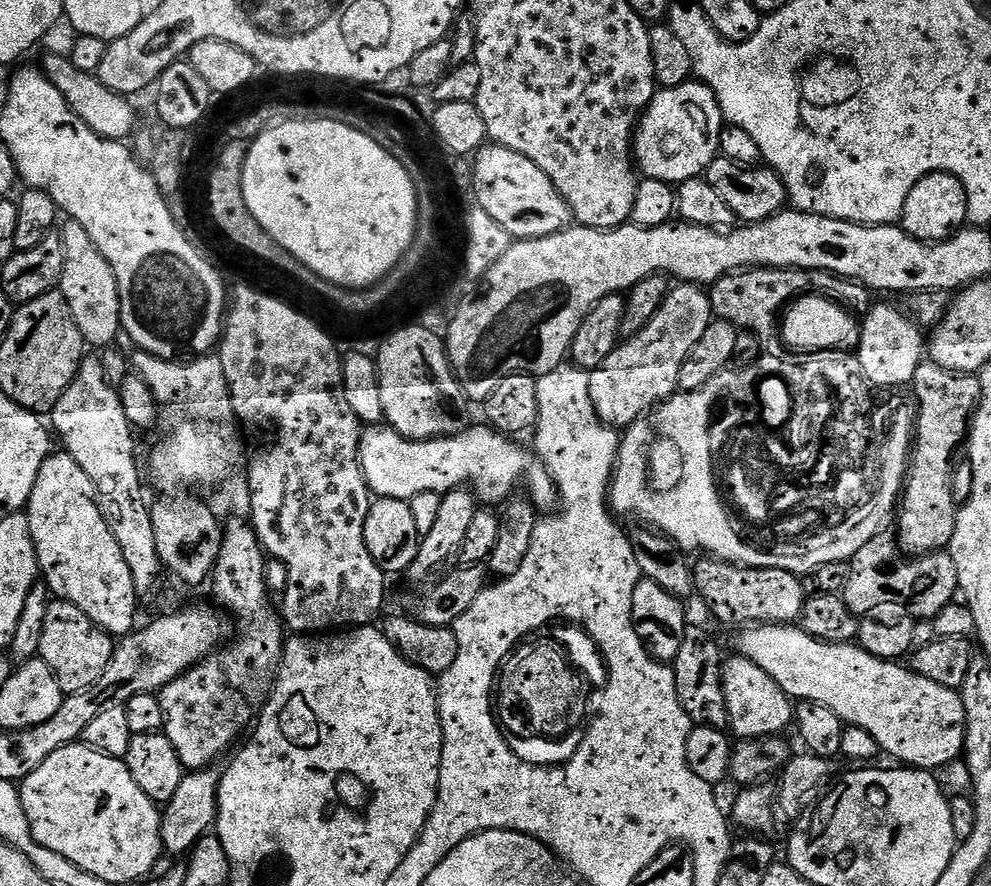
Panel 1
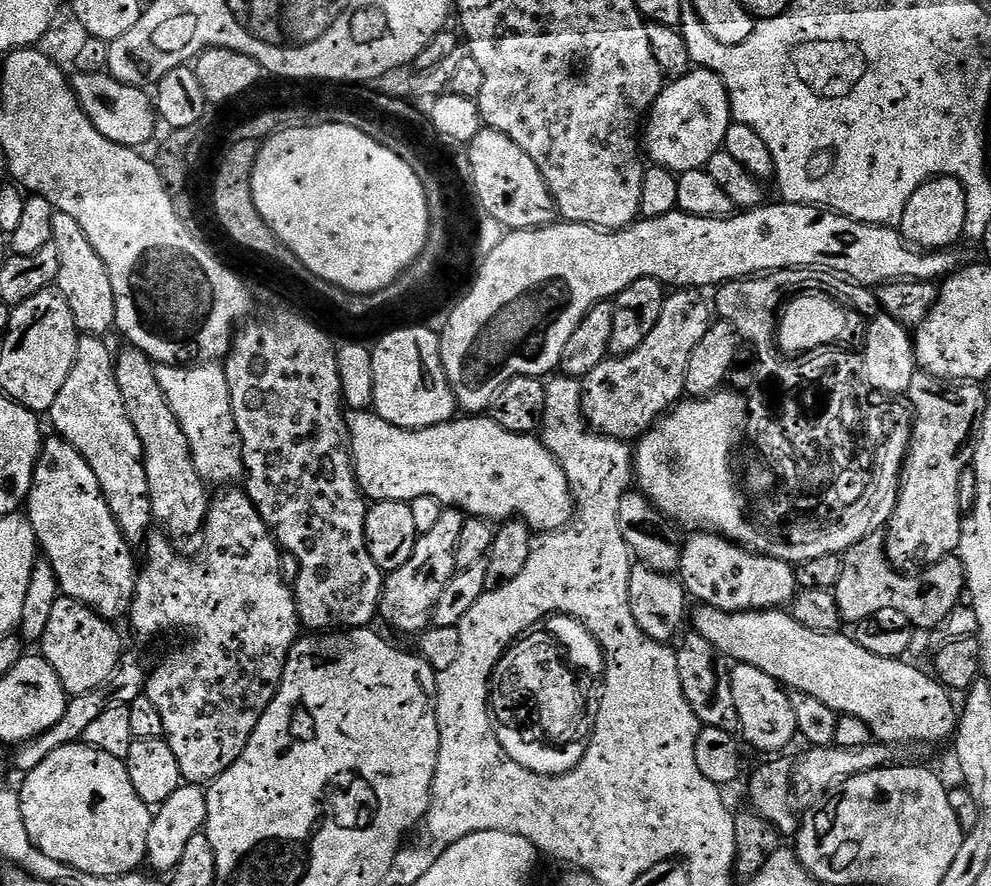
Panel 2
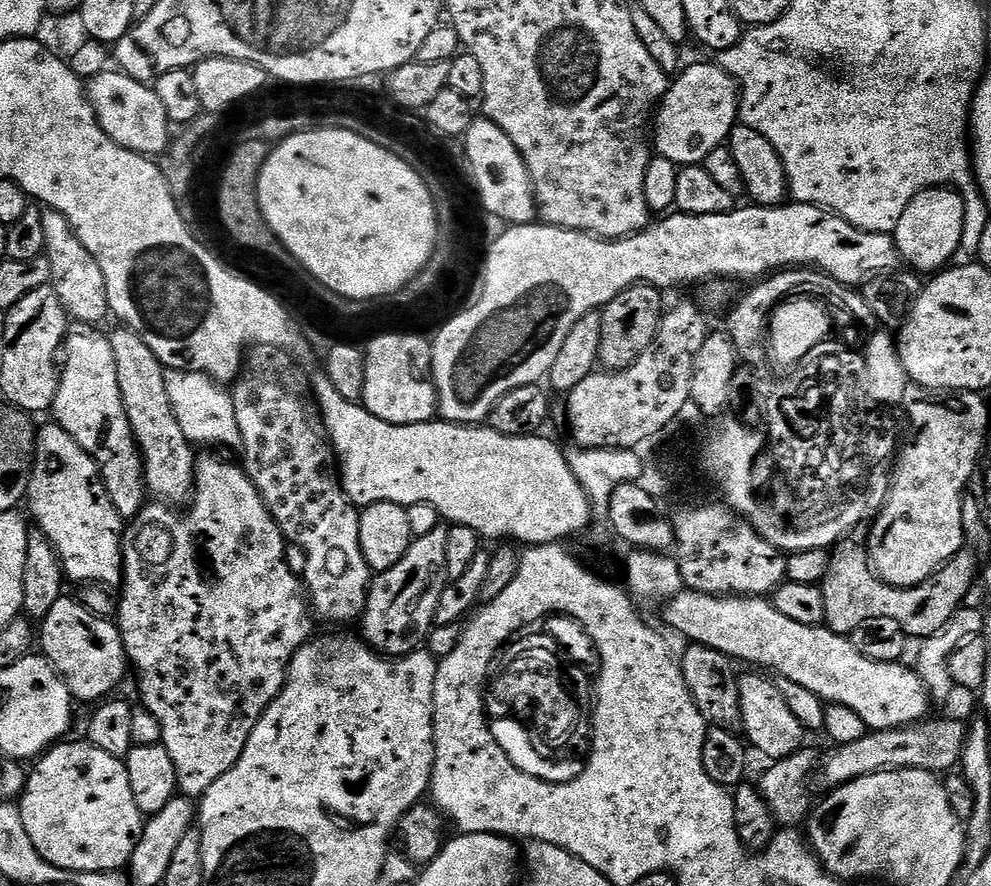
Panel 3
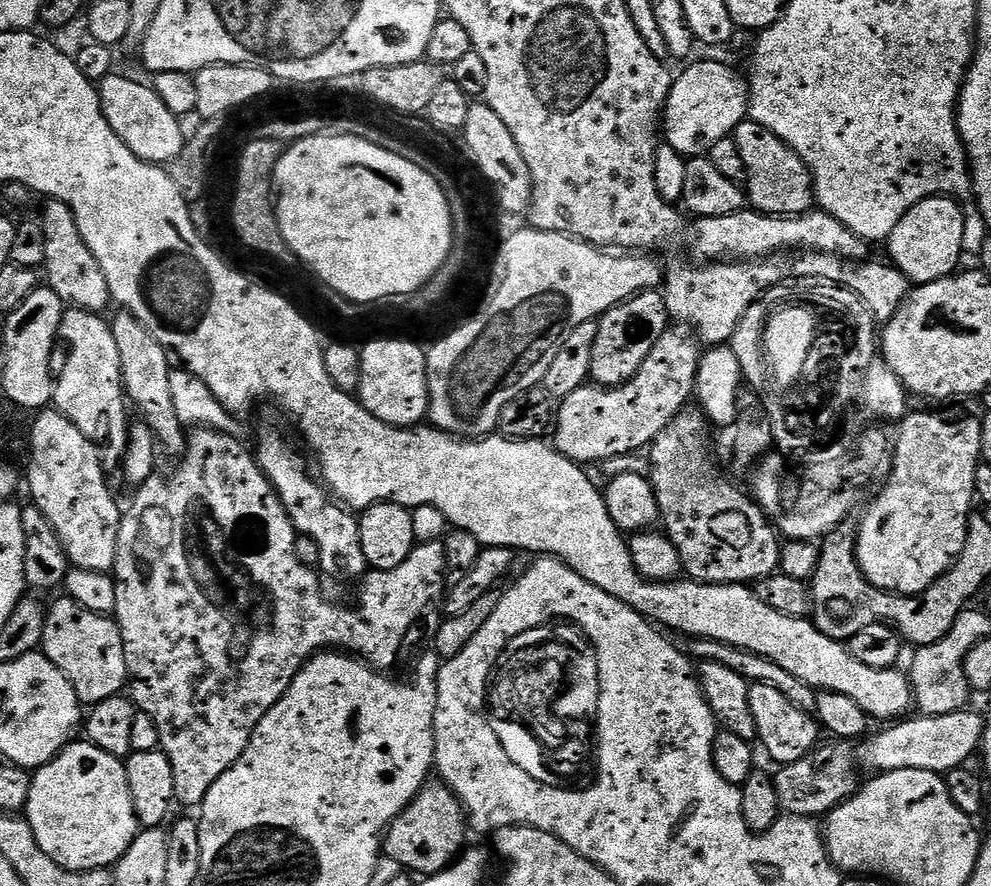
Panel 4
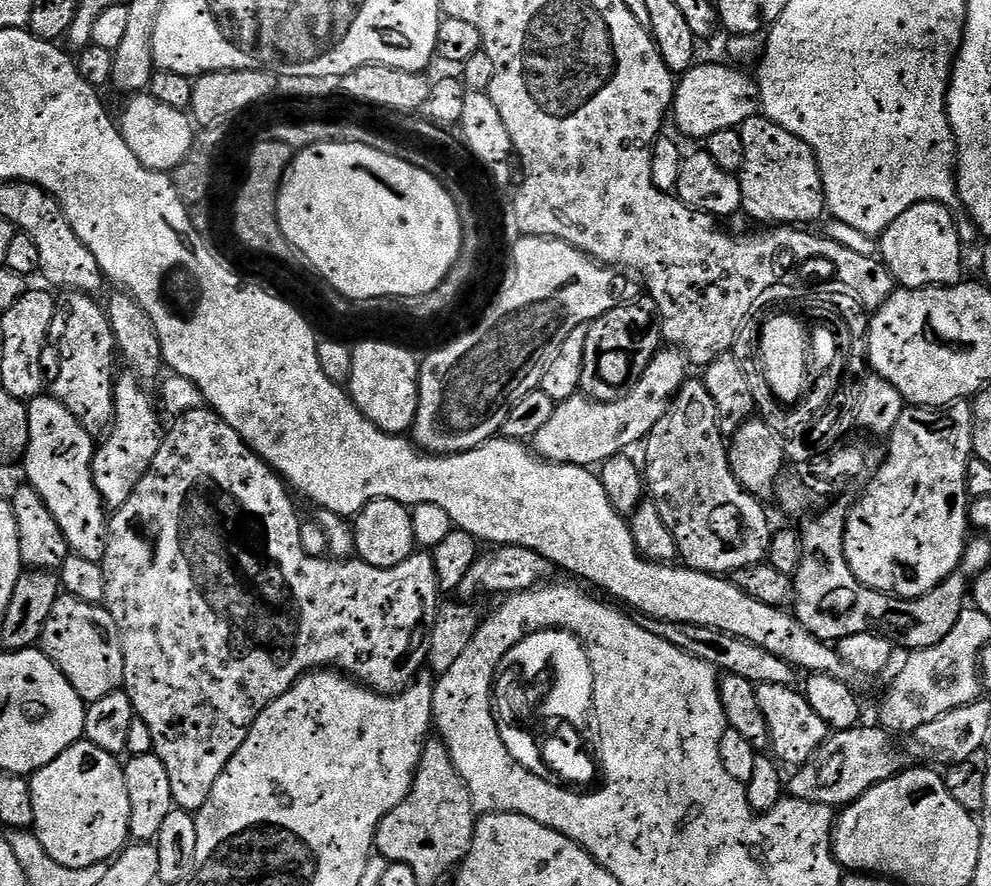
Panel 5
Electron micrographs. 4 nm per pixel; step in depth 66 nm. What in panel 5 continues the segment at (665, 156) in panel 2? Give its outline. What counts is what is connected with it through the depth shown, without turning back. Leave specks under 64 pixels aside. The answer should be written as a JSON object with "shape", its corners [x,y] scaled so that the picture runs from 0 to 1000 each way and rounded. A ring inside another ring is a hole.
{"shape":[[[706,70],[685,87],[680,99],[680,131],[682,126],[682,140],[688,152],[710,160],[729,147],[746,146],[768,125],[767,98],[762,89],[746,76],[736,76]]]}

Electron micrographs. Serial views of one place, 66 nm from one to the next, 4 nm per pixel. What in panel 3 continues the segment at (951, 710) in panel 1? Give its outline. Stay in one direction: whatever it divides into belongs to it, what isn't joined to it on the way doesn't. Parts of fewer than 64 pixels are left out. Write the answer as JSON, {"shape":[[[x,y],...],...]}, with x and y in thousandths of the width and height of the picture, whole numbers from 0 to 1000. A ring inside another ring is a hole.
{"shape":[[[691,666],[673,678],[668,690],[671,702],[684,717],[691,718],[691,723],[725,734],[741,747],[752,745],[755,749],[764,749],[767,753],[764,755],[774,756],[789,765],[797,765],[797,770],[805,770],[805,774],[812,775],[818,783],[836,795],[858,797],[858,801],[862,801],[862,806],[866,806],[866,810],[870,810],[870,815],[874,815],[878,824],[898,826],[901,822],[915,822],[929,816],[937,807],[938,787],[923,756],[912,754],[907,747],[903,749],[882,747],[866,738],[866,734],[862,734],[855,717],[842,713],[835,707],[825,709],[809,707],[809,702],[801,702],[801,698],[785,693],[785,688],[781,688],[781,684],[774,676],[757,673],[716,673]]]}

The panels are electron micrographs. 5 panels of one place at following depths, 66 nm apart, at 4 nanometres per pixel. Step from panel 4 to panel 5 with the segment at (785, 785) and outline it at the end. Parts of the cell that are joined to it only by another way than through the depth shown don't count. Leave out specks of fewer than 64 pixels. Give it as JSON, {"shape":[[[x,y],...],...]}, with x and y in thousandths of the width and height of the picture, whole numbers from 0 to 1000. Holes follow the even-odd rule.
{"shape":[[[865,819],[837,830],[826,849],[814,862],[804,866],[795,883],[795,894],[800,903],[828,907],[841,914],[851,913],[870,901],[883,885],[894,883],[913,866],[911,848],[904,849],[901,832],[887,819]]]}

